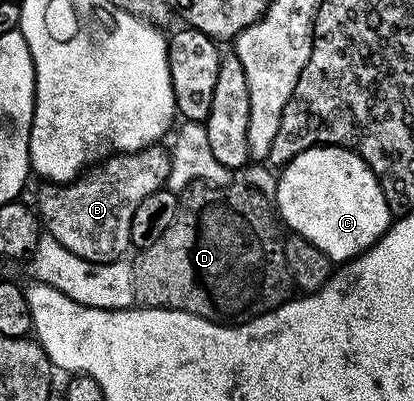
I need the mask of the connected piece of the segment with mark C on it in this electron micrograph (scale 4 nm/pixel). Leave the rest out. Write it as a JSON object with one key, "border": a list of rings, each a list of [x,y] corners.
{"border":[[[307,148],[279,169],[276,180],[274,207],[283,227],[318,246],[333,262],[347,262],[361,256],[384,236],[394,219],[386,206],[380,179],[350,148]]]}

